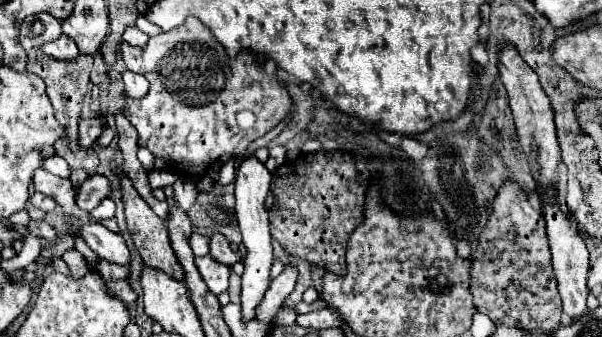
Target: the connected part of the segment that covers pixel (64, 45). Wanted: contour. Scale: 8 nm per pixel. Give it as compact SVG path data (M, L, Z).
M61 35L61 39L57 41L45 43L41 51L55 59L75 59L79 55L79 49L75 47L75 43L71 43L71 39L67 39L67 35Z

